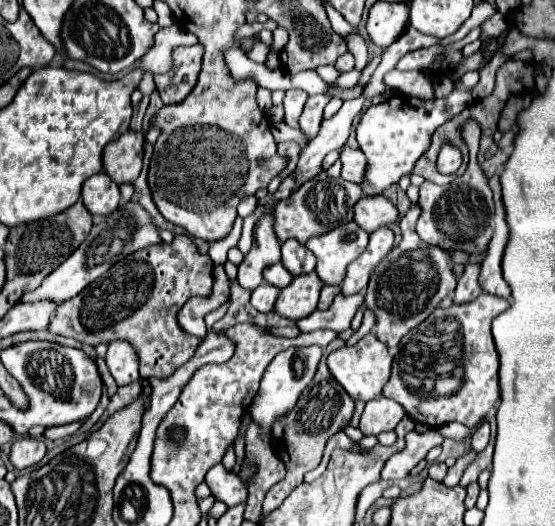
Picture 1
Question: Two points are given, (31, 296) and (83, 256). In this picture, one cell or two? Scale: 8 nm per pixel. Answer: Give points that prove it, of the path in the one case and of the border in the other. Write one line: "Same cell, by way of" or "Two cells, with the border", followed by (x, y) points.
Same cell, by way of (32, 296)

